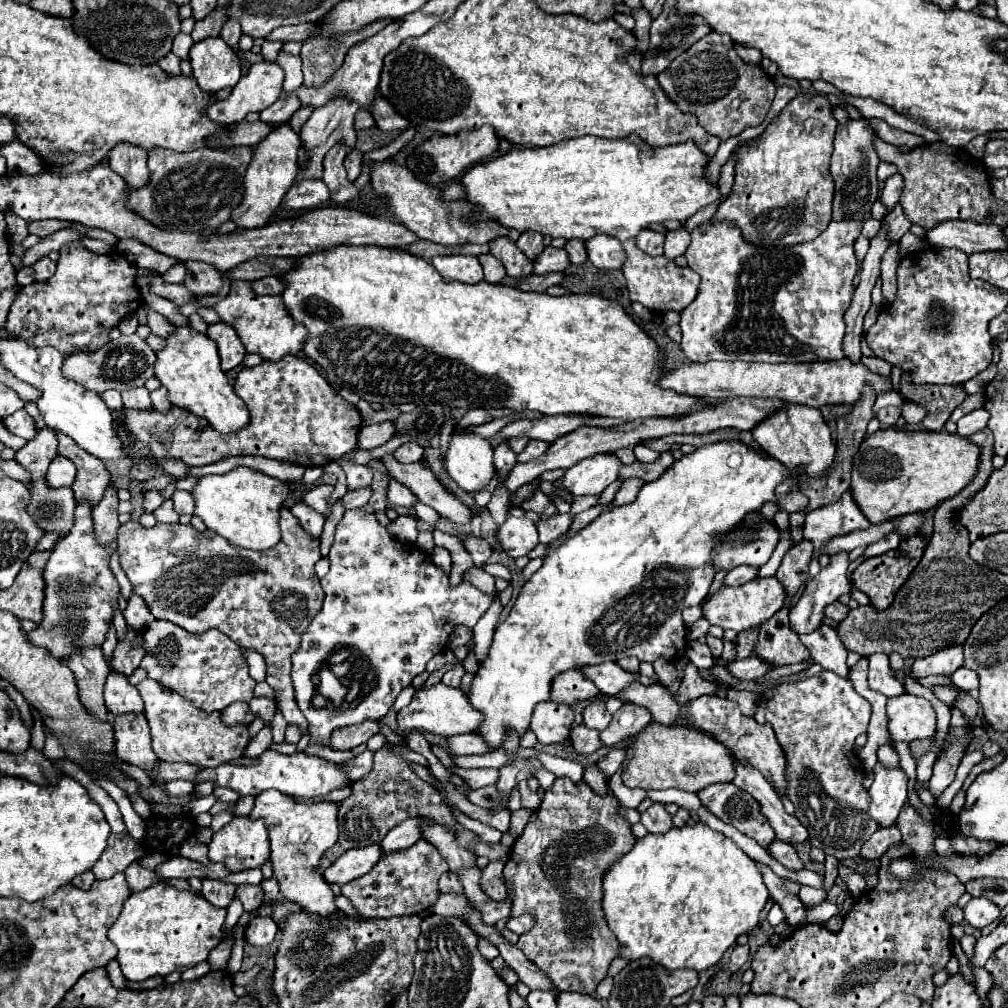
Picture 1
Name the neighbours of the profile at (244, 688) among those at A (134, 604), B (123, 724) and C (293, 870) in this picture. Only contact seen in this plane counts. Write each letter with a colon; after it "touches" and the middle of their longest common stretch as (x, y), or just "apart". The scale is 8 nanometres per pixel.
A: touches (148, 626)
B: apart
C: apart

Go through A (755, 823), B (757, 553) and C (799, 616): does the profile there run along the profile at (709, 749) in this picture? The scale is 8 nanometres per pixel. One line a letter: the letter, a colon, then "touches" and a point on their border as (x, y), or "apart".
A: touches (713, 783)
B: apart
C: apart

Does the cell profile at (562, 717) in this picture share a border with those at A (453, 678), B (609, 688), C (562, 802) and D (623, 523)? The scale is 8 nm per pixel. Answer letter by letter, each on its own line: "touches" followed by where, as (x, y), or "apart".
A: apart
B: apart
C: apart
D: touches (533, 709)

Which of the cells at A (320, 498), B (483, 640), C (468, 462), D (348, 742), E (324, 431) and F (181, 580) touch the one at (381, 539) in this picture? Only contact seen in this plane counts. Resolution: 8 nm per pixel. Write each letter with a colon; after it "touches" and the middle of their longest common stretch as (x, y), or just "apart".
A: apart
B: touches (485, 612)
C: apart
D: touches (349, 725)
E: apart
F: touches (297, 649)

